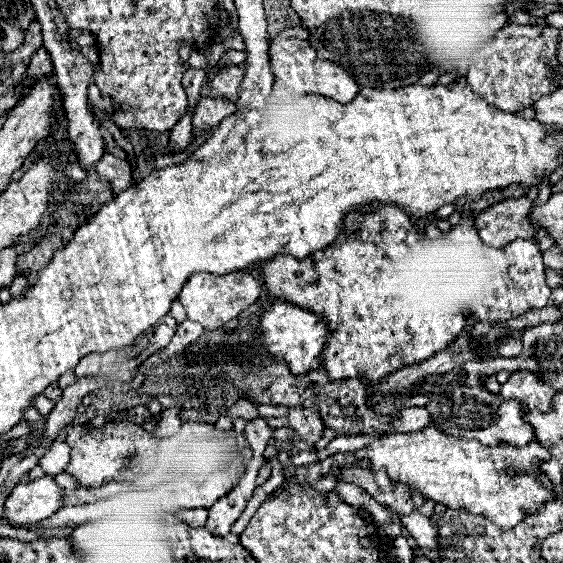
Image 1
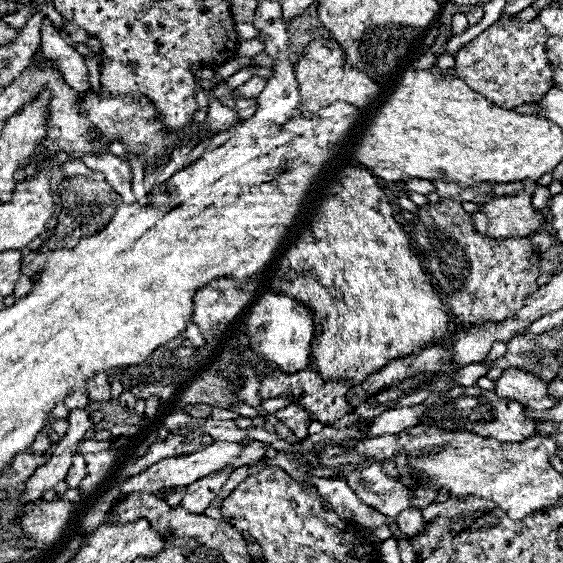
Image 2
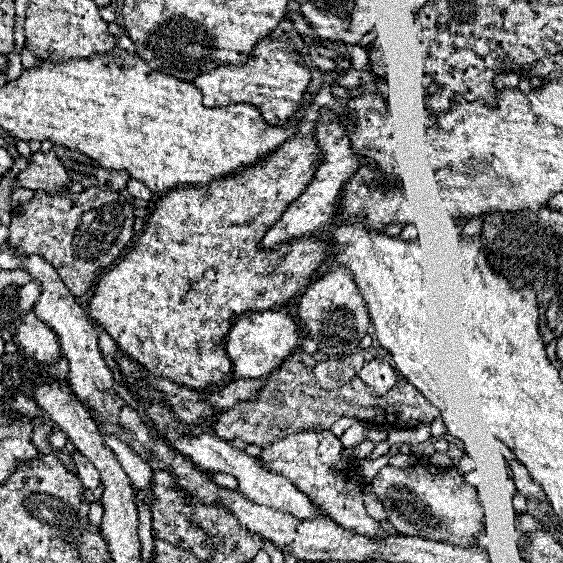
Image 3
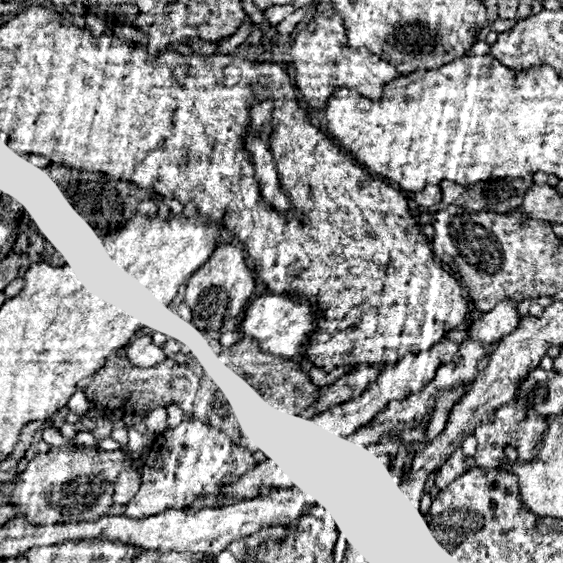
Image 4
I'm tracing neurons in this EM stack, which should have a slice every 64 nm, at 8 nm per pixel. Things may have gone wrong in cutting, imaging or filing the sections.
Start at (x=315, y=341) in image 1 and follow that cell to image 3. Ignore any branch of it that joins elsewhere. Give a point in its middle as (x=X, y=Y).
(x=258, y=343)

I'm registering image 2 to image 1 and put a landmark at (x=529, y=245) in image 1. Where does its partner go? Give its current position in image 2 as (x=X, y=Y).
(x=526, y=241)

